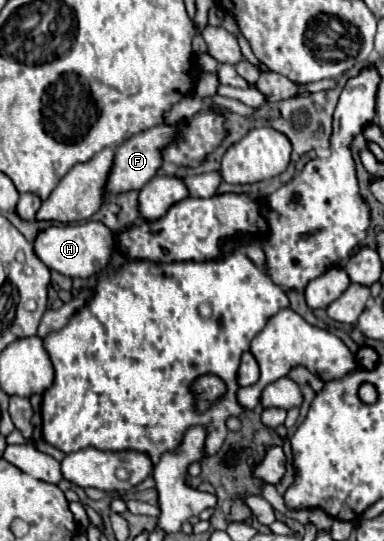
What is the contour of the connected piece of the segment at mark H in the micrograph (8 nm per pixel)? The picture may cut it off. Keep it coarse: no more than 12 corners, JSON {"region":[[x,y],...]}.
{"region":[[100,222],[50,226],[34,254],[70,278],[106,268],[114,236]]}

